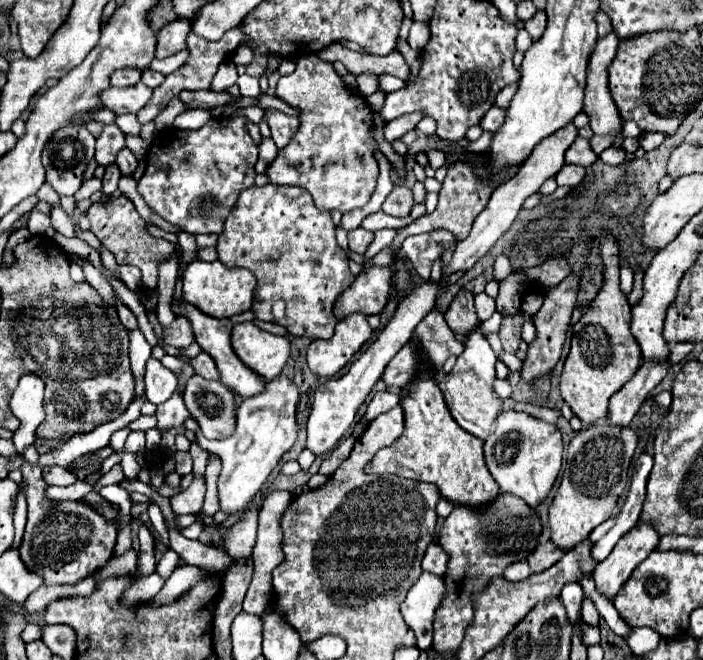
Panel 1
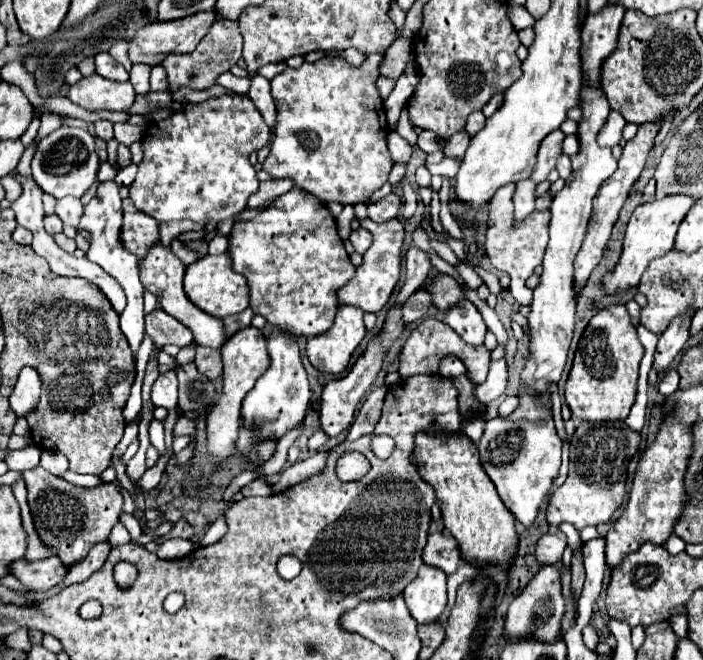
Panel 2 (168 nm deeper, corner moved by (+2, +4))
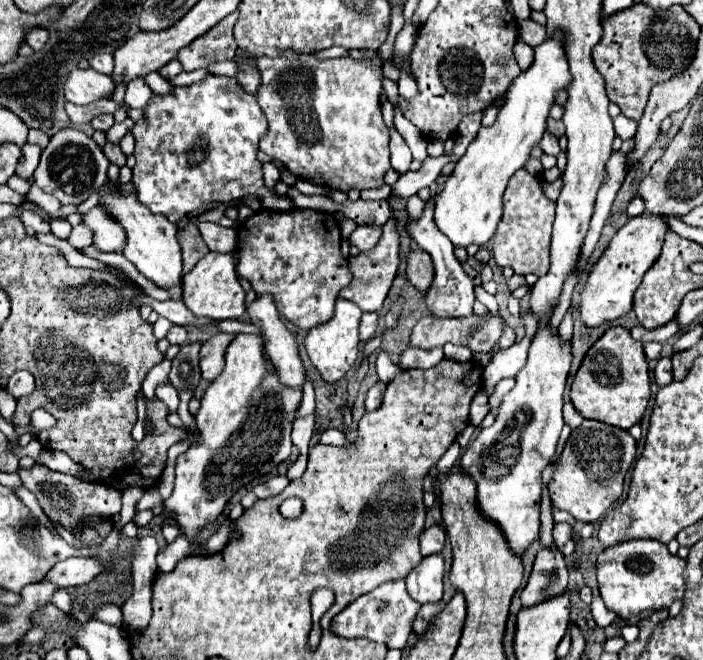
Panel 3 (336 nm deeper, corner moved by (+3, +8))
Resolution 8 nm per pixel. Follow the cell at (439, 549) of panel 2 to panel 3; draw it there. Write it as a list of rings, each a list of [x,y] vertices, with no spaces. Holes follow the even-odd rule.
[[[438,526],[426,528],[420,534],[420,550],[422,550],[422,556],[430,556],[430,554],[442,552],[444,542],[446,542],[446,536],[444,536],[444,532]]]

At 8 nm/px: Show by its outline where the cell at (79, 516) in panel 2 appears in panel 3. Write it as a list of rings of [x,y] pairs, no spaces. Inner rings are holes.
[[[34,464],[32,468],[18,468],[18,474],[24,482],[24,486],[34,492],[34,496],[38,498],[40,506],[46,510],[46,514],[52,514],[52,518],[58,518],[66,530],[72,530],[76,524],[80,524],[86,516],[90,514],[98,514],[98,516],[114,516],[120,512],[120,492],[112,486],[106,484],[88,484],[78,480],[76,476],[68,476],[68,474],[60,474],[60,472],[52,472],[46,466]]]

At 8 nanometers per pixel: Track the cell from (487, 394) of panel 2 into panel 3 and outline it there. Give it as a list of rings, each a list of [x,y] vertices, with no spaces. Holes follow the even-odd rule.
[[[480,390],[480,392],[476,394],[476,398],[472,400],[472,406],[470,406],[470,422],[472,422],[474,426],[478,426],[478,424],[486,418],[488,412],[490,412],[488,396],[486,396],[484,390]]]

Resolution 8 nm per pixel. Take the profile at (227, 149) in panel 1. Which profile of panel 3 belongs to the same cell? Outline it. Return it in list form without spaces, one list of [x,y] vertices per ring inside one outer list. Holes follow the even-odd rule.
[[[208,74],[204,80],[194,82],[190,86],[172,88],[168,96],[152,94],[152,98],[144,108],[142,118],[136,120],[130,130],[130,134],[136,140],[136,150],[134,150],[136,166],[132,182],[136,184],[138,200],[144,206],[148,206],[154,214],[162,214],[174,224],[182,216],[198,210],[200,206],[212,200],[230,202],[248,194],[260,196],[264,209],[291,210],[295,204],[290,198],[274,196],[264,186],[262,162],[256,158],[256,154],[258,154],[258,142],[266,134],[266,130],[268,130],[266,116],[260,110],[256,96],[244,92],[244,88],[240,88],[240,84],[228,76]]]

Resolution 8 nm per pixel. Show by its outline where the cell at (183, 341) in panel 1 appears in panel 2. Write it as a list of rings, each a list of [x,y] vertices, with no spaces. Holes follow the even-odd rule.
[[[155,308],[151,314],[145,316],[145,330],[151,336],[153,344],[163,348],[165,344],[187,346],[193,342],[189,328],[185,328],[179,320],[165,314],[161,308]]]

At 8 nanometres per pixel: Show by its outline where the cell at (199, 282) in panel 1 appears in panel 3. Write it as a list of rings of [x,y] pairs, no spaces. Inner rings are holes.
[[[208,252],[182,280],[182,302],[196,318],[238,320],[246,312],[244,298],[246,292],[238,282],[232,254]]]

